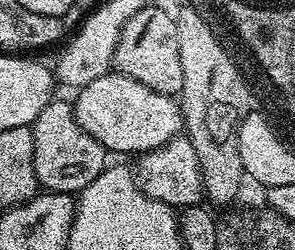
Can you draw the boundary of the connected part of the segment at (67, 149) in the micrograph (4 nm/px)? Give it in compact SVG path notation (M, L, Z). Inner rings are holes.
M54 98L41 110L39 117L31 124L35 141L35 177L46 192L58 191L64 195L80 193L107 166L105 147L79 125L73 112L72 102L67 98Z

